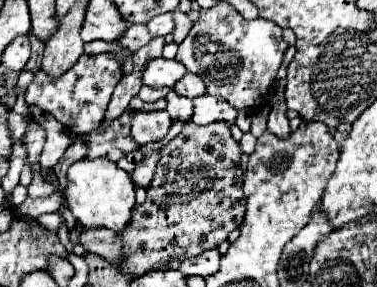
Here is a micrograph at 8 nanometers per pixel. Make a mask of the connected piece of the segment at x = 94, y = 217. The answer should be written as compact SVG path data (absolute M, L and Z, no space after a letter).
M83 158L83 160L73 162L67 170L65 202L79 224L105 226L119 232L131 218L131 208L135 206L135 190L127 172L117 168L111 160Z

